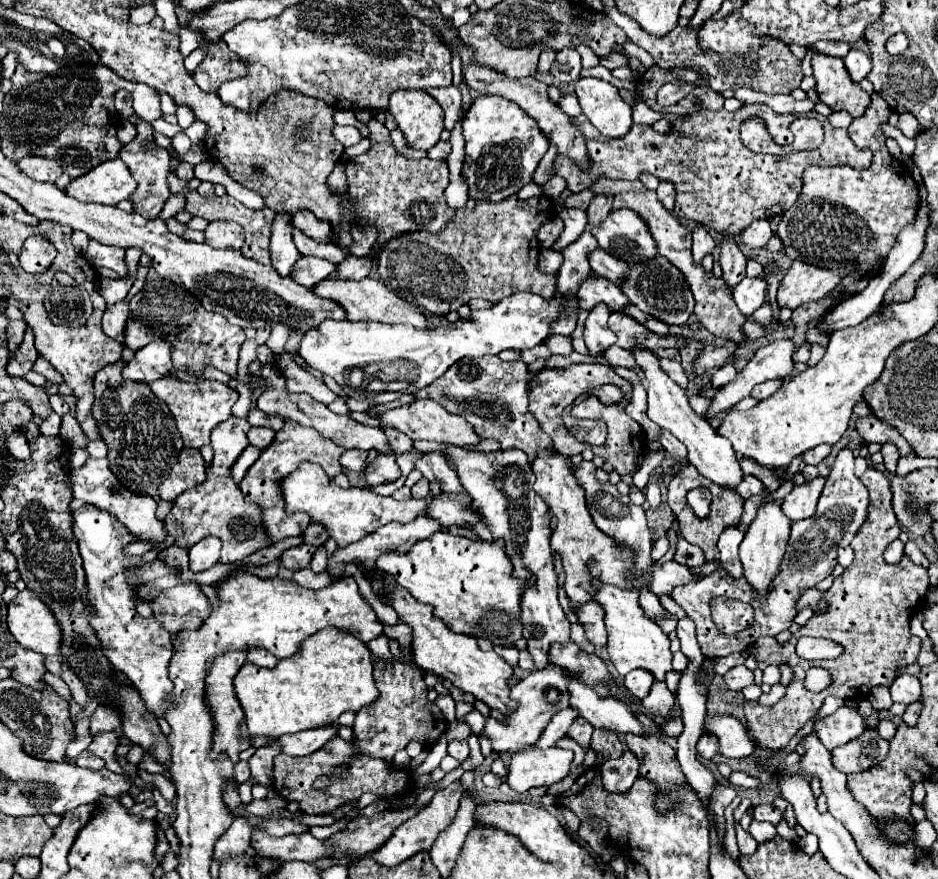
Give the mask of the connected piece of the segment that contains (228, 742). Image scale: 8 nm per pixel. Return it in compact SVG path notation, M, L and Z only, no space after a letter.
M234 651L234 653L226 653L222 657L218 657L212 665L212 671L206 679L208 683L208 703L212 705L212 713L214 713L214 723L216 723L216 731L214 731L214 751L216 755L220 751L228 753L228 757L236 763L238 761L238 753L248 749L250 743L250 735L246 731L246 723L244 723L244 711L240 707L240 701L236 699L236 693L232 691L232 679L236 677L236 671L240 671L240 667L246 661L246 651Z

